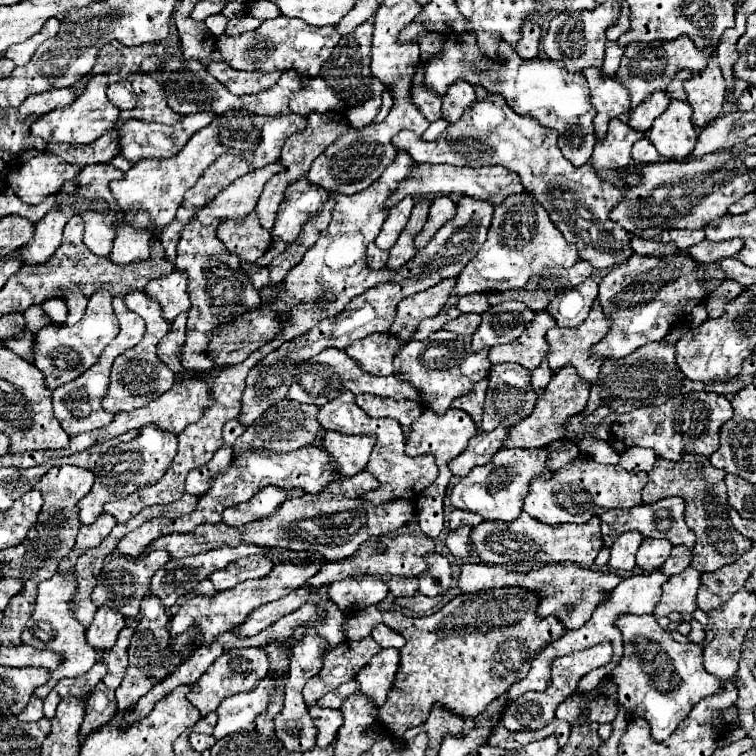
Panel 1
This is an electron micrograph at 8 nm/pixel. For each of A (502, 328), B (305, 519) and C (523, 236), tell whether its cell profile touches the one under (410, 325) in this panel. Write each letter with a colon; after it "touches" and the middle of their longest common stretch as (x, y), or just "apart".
A: apart
B: apart
C: touches (452, 288)

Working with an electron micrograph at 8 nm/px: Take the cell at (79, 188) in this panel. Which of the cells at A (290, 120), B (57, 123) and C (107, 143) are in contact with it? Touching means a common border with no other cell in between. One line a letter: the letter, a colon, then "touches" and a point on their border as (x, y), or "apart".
A: touches (112, 193)
B: apart
C: touches (94, 164)

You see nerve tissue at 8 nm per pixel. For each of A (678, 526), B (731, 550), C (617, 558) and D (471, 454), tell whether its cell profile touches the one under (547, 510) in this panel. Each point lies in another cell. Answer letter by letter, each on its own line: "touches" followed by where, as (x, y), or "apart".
A: touches (620, 508)
B: touches (643, 487)
C: apart
D: apart

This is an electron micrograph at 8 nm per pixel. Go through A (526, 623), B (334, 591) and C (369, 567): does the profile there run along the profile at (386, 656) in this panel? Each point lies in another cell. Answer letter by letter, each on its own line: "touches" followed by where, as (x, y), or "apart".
A: touches (394, 680)
B: apart
C: apart

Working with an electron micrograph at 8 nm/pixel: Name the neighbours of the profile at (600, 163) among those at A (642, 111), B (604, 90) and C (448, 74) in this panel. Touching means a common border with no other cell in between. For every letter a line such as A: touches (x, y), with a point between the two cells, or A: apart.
A: touches (629, 125)
B: touches (606, 129)
C: touches (592, 150)

